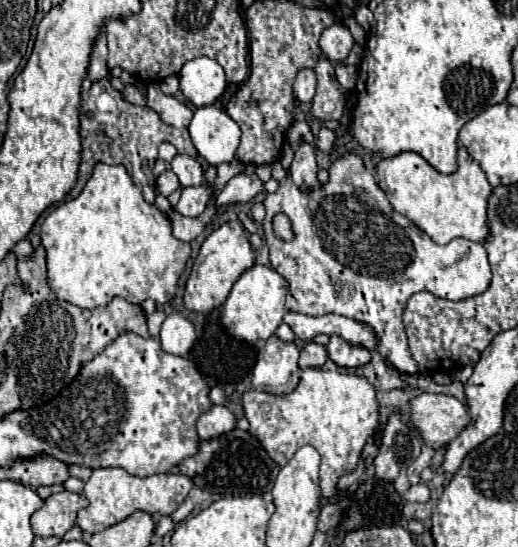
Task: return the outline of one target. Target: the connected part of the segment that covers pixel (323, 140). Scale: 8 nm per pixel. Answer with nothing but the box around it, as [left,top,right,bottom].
[317,128,335,156]

